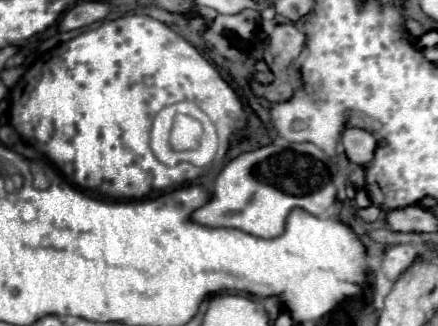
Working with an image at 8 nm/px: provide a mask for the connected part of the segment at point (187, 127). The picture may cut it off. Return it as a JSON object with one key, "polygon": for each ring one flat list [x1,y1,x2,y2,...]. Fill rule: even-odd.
{"polygon":[[178,114,174,118,170,130,170,144,174,150,182,152,182,150,196,148,200,144,200,136,202,136,202,124,196,118,186,114]]}

